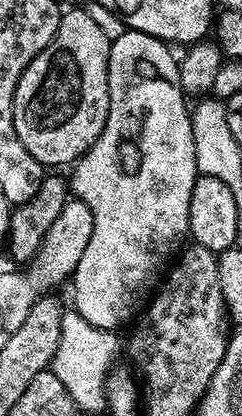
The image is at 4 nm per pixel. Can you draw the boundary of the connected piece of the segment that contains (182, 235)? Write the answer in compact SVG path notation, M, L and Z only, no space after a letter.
M131 29L112 40L108 58L110 109L106 125L98 141L94 141L91 149L71 168L71 194L90 205L94 217L90 245L86 245L86 253L82 253L82 261L78 261L76 273L70 280L70 287L76 290L74 310L86 317L90 325L107 331L116 331L123 323L131 324L143 312L174 256L189 238L190 195L194 193L198 172L192 116L189 104L184 104L186 94L180 84L180 64L171 50L167 42Z

